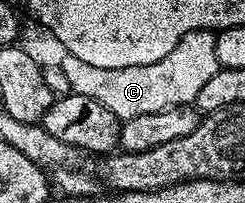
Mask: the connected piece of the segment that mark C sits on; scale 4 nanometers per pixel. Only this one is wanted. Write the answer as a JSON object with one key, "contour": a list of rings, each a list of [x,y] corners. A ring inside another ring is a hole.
{"contour":[[[200,29],[188,33],[175,47],[175,51],[163,55],[159,63],[147,63],[143,67],[91,67],[91,63],[83,63],[83,59],[75,59],[75,55],[65,53],[59,64],[71,82],[73,92],[87,95],[87,99],[95,99],[95,103],[103,103],[107,111],[111,111],[122,119],[135,115],[151,115],[151,111],[163,111],[176,105],[193,105],[199,90],[207,84],[207,79],[218,71],[215,43],[217,33],[208,29]]]}

